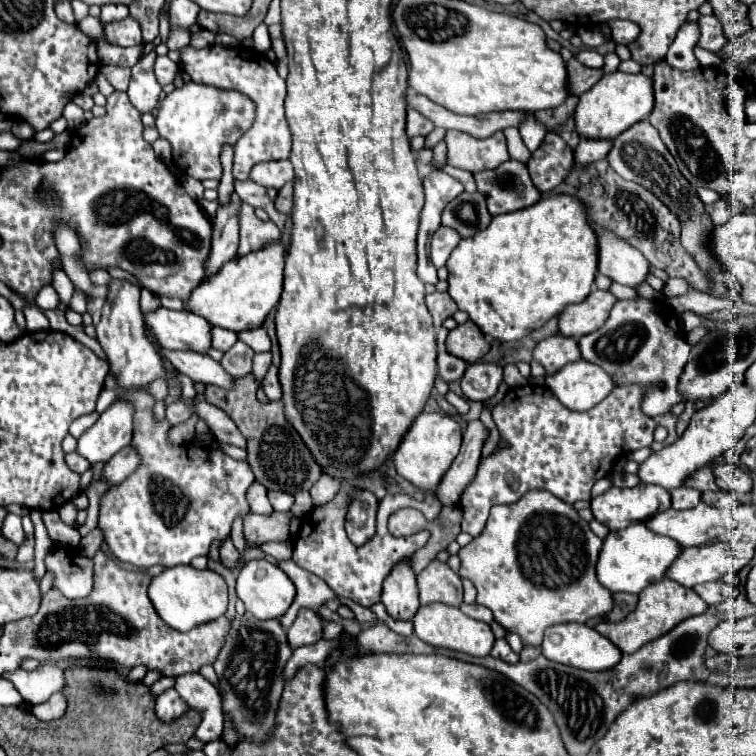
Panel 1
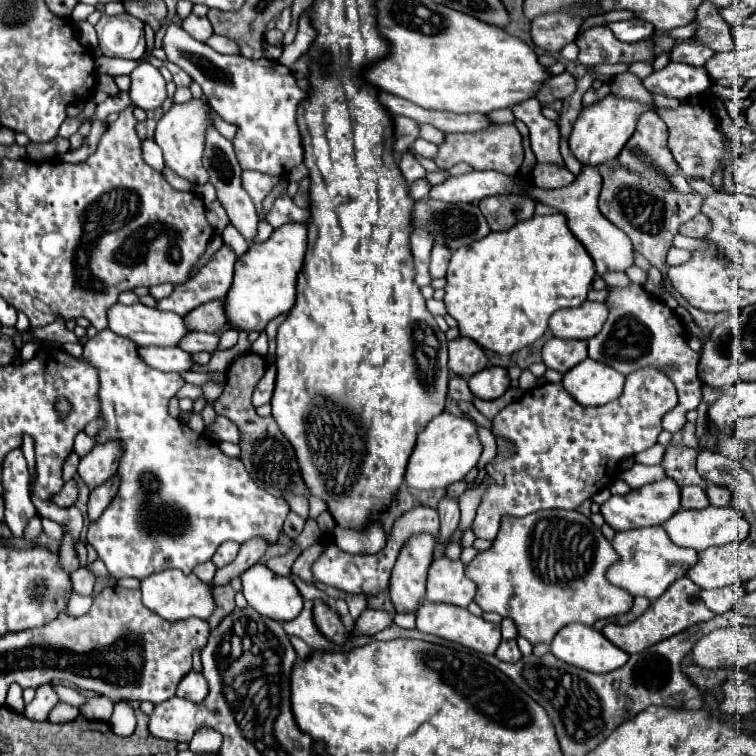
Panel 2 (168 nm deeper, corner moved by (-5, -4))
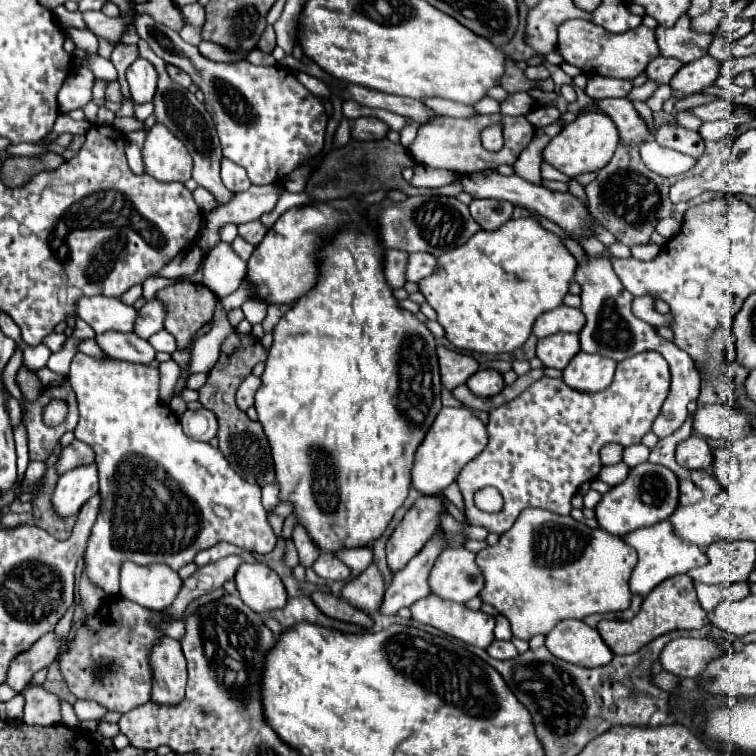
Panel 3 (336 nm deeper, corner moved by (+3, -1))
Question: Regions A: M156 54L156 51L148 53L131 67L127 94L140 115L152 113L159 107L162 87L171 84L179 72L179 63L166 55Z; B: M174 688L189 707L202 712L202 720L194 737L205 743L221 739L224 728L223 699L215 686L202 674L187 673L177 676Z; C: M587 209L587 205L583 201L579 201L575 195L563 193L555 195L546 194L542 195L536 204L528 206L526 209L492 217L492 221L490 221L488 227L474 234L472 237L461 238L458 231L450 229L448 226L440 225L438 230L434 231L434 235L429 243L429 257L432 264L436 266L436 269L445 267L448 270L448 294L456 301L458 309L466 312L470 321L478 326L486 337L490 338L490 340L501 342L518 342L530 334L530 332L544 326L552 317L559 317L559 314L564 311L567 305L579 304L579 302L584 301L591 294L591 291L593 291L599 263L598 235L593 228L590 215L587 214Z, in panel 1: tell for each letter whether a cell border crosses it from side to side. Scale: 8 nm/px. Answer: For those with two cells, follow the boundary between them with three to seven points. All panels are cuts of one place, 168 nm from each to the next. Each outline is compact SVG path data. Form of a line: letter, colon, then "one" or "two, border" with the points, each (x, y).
A: two, border (157, 55), (154, 58), (153, 74), (161, 87)
B: one
C: two, border (461, 238), (451, 250), (445, 266)

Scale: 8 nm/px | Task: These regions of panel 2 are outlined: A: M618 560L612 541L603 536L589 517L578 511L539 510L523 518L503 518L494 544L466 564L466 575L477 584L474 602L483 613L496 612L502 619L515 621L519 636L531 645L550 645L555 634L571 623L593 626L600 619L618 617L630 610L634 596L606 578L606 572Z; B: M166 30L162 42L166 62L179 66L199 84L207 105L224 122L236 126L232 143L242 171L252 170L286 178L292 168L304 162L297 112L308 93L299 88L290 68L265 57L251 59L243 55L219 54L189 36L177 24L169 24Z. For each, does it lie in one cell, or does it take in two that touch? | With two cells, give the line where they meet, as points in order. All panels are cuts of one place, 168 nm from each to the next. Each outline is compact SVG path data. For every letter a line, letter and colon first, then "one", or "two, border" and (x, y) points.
A: one
B: one

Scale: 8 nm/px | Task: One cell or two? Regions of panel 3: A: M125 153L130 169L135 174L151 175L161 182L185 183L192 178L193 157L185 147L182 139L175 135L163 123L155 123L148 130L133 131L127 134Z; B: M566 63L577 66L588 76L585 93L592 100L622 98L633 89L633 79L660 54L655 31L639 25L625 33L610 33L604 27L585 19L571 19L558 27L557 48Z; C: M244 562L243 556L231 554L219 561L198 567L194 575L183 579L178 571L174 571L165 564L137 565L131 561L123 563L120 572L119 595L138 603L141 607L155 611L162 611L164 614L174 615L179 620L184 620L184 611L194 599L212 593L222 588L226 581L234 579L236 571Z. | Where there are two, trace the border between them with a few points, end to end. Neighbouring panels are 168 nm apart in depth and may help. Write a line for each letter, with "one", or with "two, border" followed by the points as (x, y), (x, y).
A: two, border (146, 130), (142, 146), (142, 160), (145, 173)
B: two, border (588, 76), (591, 73), (630, 78), (632, 80)
C: two, border (184, 579), (178, 595), (163, 611)

